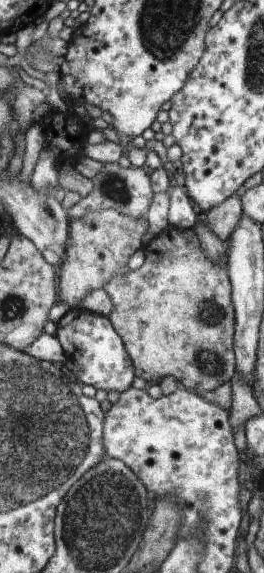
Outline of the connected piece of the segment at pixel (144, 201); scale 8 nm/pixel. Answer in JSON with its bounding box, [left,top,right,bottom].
[71,160,154,219]

